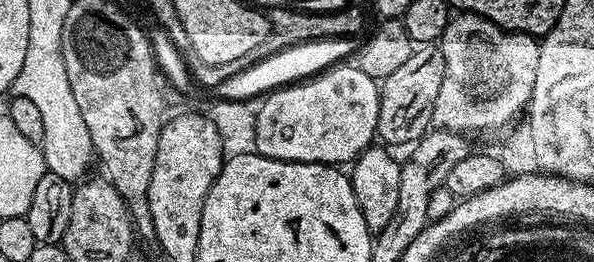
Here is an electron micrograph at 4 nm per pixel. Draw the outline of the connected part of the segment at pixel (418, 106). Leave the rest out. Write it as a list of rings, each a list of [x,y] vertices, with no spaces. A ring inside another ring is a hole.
[[[419,45],[415,52],[389,77],[379,84],[380,108],[377,109],[377,135],[381,140],[399,147],[402,143],[414,145],[427,134],[432,126],[433,105],[441,80],[445,78],[445,57],[438,45]]]

